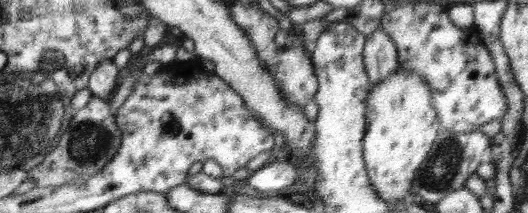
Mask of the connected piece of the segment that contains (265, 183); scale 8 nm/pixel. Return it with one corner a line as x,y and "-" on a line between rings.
280,158
278,161
265,164
262,168
254,170
248,179
248,185
252,189
260,191
262,195
270,191
280,191
290,187
296,178
296,163
289,159

